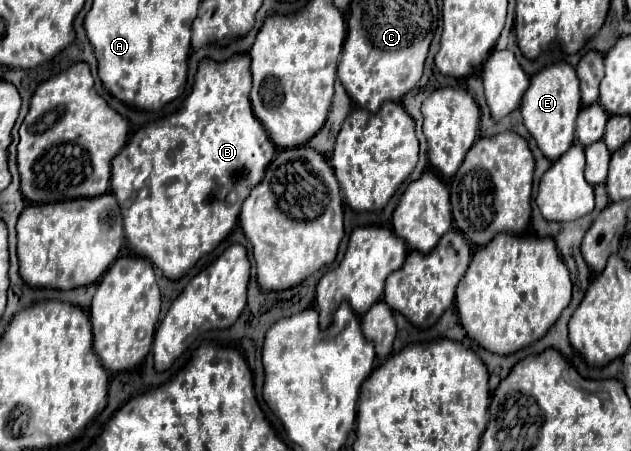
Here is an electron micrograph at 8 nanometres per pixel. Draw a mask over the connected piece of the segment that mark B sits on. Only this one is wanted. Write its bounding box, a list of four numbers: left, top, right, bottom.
[111,54,275,280]

